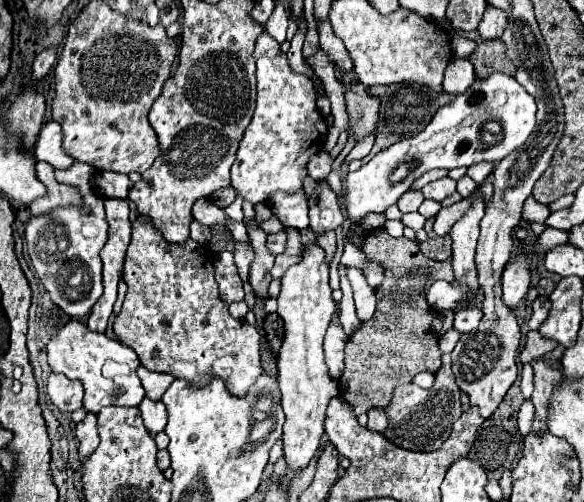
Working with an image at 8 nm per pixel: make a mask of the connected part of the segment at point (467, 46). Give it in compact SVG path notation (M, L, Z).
M457 36L451 38L451 48L453 48L455 56L459 56L459 58L467 58L475 50L475 46L477 46L477 42L473 42L473 40L457 38Z

